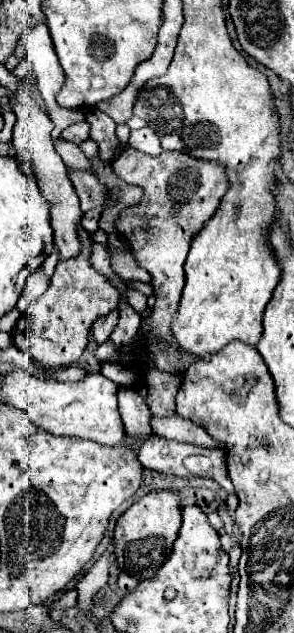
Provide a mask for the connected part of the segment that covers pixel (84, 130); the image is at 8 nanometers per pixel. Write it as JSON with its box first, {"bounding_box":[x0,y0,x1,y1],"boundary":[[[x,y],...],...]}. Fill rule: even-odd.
{"bounding_box":[61,120,89,144],"boundary":[[[83,120],[83,122],[77,122],[77,124],[71,124],[69,128],[63,130],[61,138],[69,140],[69,142],[75,142],[75,144],[81,144],[83,140],[89,138],[89,124]]]}

